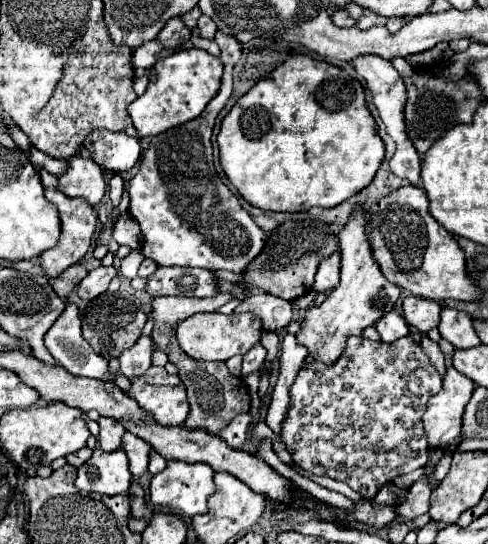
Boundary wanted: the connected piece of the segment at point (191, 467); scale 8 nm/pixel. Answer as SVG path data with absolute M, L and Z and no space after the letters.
M170 460L166 470L152 476L150 482L150 502L170 508L170 510L178 510L184 516L196 516L196 514L206 514L208 512L208 498L214 494L214 482L212 482L214 470L208 464L196 462L196 464L188 464L188 462L176 462Z

